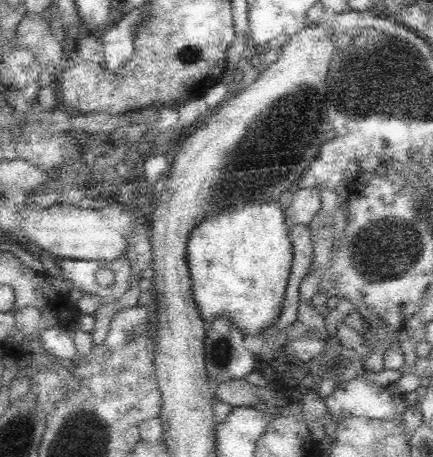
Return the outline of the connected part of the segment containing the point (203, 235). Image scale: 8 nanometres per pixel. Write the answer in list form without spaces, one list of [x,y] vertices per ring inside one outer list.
[[[252,202],[234,207],[234,212],[210,215],[193,228],[187,242],[187,263],[192,281],[193,299],[202,319],[208,322],[204,342],[205,366],[217,384],[245,379],[254,370],[258,358],[244,346],[244,337],[260,337],[280,318],[287,280],[293,261],[293,244],[289,237],[284,210],[277,202]]]

